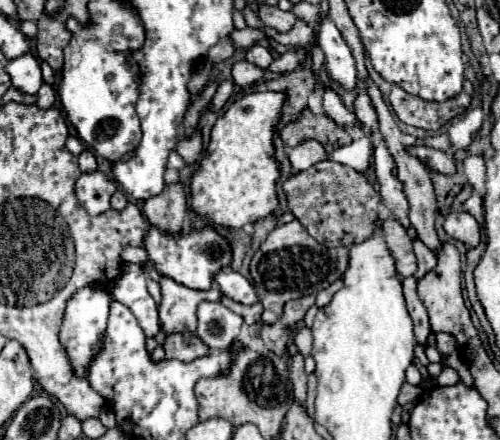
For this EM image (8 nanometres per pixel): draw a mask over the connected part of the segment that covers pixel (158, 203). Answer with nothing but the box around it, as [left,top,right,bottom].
[142,182,188,232]

